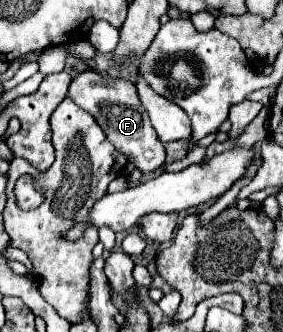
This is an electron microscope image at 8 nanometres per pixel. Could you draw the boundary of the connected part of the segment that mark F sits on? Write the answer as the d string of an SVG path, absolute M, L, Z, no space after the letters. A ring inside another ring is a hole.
M86 70L72 80L68 96L82 110L94 116L94 120L104 130L108 142L112 142L116 150L120 150L128 158L128 162L132 162L138 170L154 172L164 164L166 160L164 144L156 138L156 130L152 130L152 124L148 122L148 112L140 104L136 86L132 82L122 80L122 78L106 80L96 70Z

